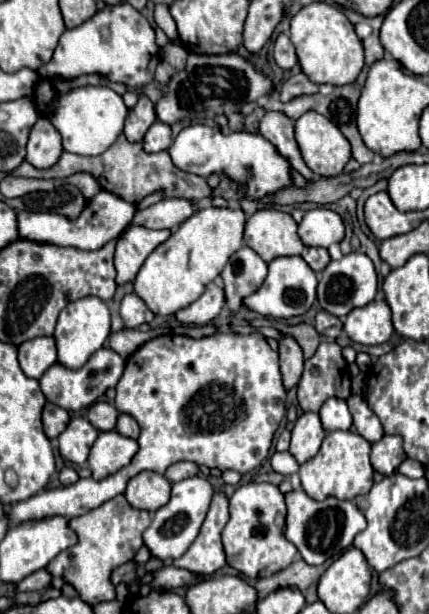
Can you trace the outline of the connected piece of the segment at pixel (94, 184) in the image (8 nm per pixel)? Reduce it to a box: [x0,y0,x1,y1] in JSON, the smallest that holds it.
[73,174,101,200]

